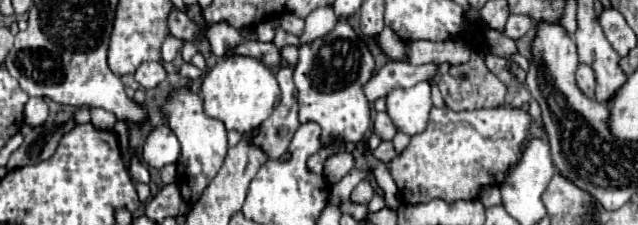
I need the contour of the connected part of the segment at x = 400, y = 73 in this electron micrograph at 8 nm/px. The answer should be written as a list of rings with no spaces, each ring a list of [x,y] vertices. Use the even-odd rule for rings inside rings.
[[[388,61],[366,85],[364,93],[370,103],[378,97],[386,97],[392,89],[414,87],[420,81],[432,81],[438,75],[438,65],[410,65],[408,61]]]

